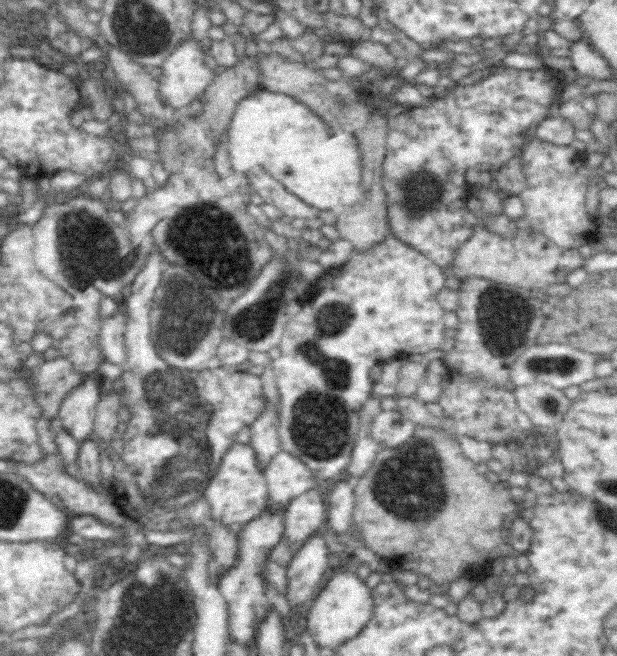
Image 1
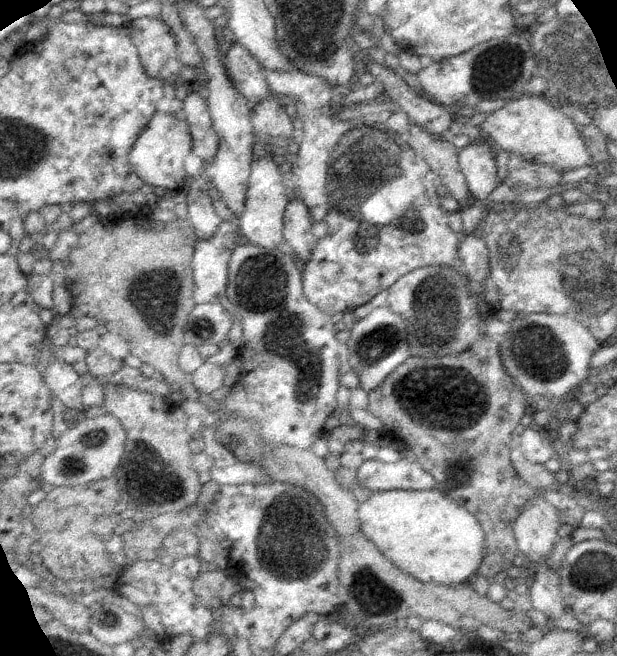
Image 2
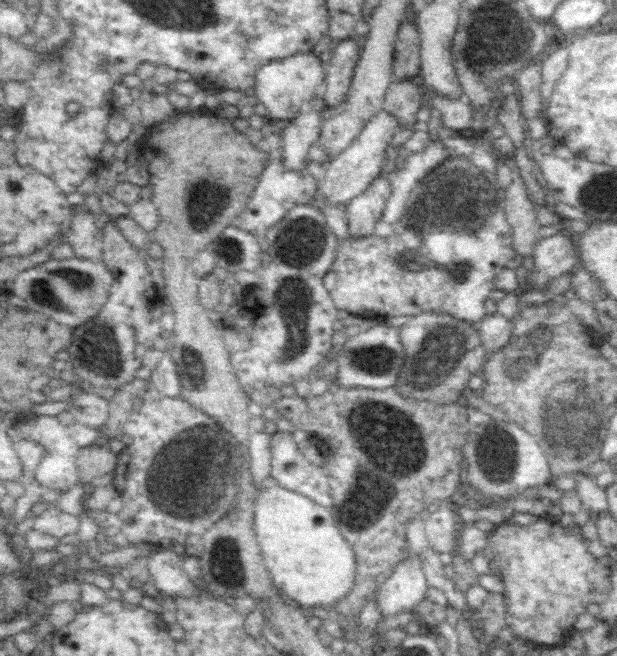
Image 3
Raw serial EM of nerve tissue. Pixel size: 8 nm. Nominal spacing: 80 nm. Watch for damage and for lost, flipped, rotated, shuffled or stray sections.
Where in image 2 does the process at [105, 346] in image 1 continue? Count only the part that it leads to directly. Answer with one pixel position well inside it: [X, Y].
[472, 252]

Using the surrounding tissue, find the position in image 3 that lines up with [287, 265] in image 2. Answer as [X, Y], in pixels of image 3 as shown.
[332, 245]

